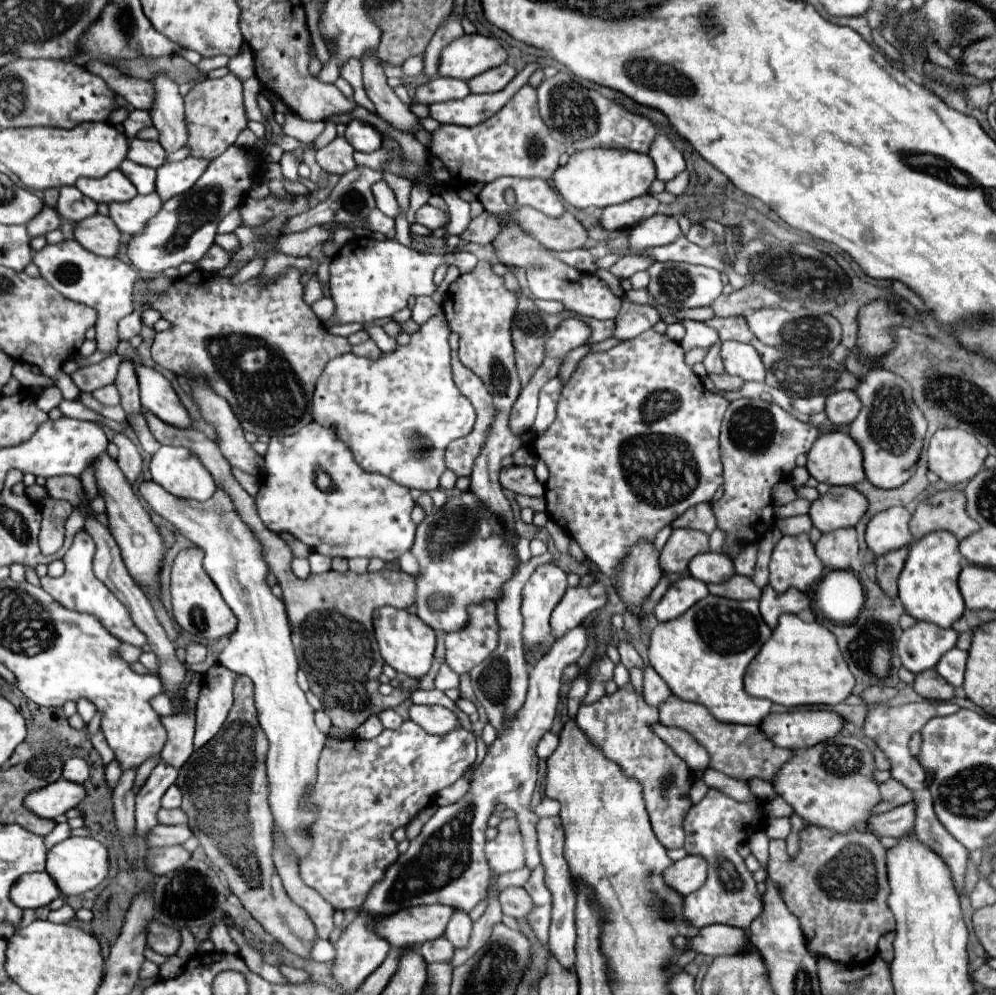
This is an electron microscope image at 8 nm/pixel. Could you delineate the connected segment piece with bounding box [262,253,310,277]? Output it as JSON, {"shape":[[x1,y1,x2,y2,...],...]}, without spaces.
{"shape":[[274,253,274,257,266,261,266,267,262,269,262,275,264,275,264,277,272,277,272,275,280,273,280,271,286,269,286,267,308,269,308,267,310,267,310,259,308,259,308,257,304,257,304,259,294,259,294,257,286,257,286,255]]}

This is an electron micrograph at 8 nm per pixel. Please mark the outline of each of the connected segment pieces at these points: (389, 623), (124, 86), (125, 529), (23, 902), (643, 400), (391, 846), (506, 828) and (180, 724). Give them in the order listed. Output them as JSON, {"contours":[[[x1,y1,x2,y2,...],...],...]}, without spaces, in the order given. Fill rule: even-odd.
{"contours":[[[382,607,374,613,374,631,376,631,376,641,380,645,382,659,394,667,398,673,406,677,422,677,428,673,434,657,434,647,436,647,436,637,434,629,424,625,416,615,396,609,396,607]],[[90,61,86,65,86,69,104,77,104,81,110,85,110,89,114,89,118,95,126,97,130,107,142,109,142,111,150,111,154,107,156,91,154,91,154,85,150,81,144,81,138,77,124,77,114,67,108,67,108,65,98,63,98,61]],[[106,451,94,461,94,469,96,469,98,489,102,491,102,495,106,499,110,533,112,533,112,537,116,539,116,543,122,551,122,559,124,559,126,569,136,579,136,583,148,585,152,589,152,593,156,593,162,599,160,585,158,585,158,579,156,579,158,577,158,565,162,561,162,541,160,541,160,535,156,533,156,525,152,523,150,515,144,511,144,507,136,499,130,483,124,479,116,461,112,461]],[[26,873,10,889,10,901,20,909,36,909,48,905,60,893,48,873]],[[652,329,642,333,640,337,622,341,620,345,612,347,610,351,588,353,578,363,578,367,574,369,570,381,564,385,560,401,558,401,556,421,548,427,546,433,542,433,542,435,538,435,530,441,530,449,550,469,550,481,546,483,546,489,554,495,554,501,548,503,550,517,562,529,566,529,572,539,576,539,576,543,582,547,586,557,610,579,614,589,618,589,618,583,620,583,618,581,620,565,628,557,632,547,636,547,642,541,646,541,646,543,654,541,662,527,670,525,686,509,690,509,698,503,708,503,714,497,716,489,722,485,722,463,720,463,720,451,718,451,718,433,720,433,720,423,722,423,722,415,724,415,726,407,728,407,728,401,724,397,720,397,718,393,712,393,708,387,704,387,700,377,684,363,682,347,676,341,668,339,666,335,654,333]],[[404,721,400,729,394,729,394,731,388,731,384,729,382,735,378,735,376,739,370,739,370,741,364,741,364,739,356,739,356,737,350,737,346,741,334,741,334,739,326,739,326,745,324,745,324,751,320,755,320,761,318,761,318,781,316,781,316,805,320,805,320,817,316,821,316,825,312,825,312,835,314,835,314,845,312,845,312,851,308,853,306,861,300,861,300,877,302,881,316,889,332,907,336,909,358,909,362,903,364,903,364,897,368,895,368,889,380,881,380,877,384,877,384,869,388,865,392,865,392,861,396,861,398,857,398,849,396,849,396,841,392,839,392,833,394,829,398,827,404,827,420,809,424,809,426,805,430,805,430,801,436,799,436,793,448,785,452,785,456,779,462,777,464,769,470,767,472,763,476,761,476,741,474,741,474,735,468,733,466,729,452,729,450,733,446,735,430,735,426,733,424,729,420,729,416,723,412,721]],[[504,819,498,825,498,837,494,841,488,841,486,845,486,857,492,869,496,869,496,877,500,873,516,871,524,867,524,837,520,833,516,819]],[[176,713,172,717,162,717,162,723,168,731,168,745,162,751,162,761,180,769,192,755,192,737,194,737,194,713,184,715]]]}

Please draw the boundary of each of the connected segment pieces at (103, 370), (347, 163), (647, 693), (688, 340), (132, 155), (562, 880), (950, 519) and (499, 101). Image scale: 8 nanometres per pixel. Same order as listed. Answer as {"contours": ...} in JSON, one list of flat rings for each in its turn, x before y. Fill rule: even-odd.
{"contours":[[[110,355,110,357,106,357,104,361,96,363,96,365,90,365,90,367,74,371,70,377,72,377,74,385,80,391,92,393,98,387,114,383,116,373,118,373,118,365,120,365,120,357,118,355]],[[336,137,332,143,316,151,316,161,318,165,332,175,344,175,352,169,356,169,356,163,352,159,354,149,348,145,344,137]],[[646,667,644,669,644,701,650,707,660,707,664,701,668,701,668,697,672,697,668,683,652,667]],[[686,319,686,321,682,321,682,325,686,327,686,337,682,339,682,347,684,347,684,351,690,351,690,349,694,349,694,347,702,347,702,349,708,349,708,347,712,347,714,343,718,343,720,339,716,337,716,331,712,331,710,327,706,327,704,323,700,323,700,321,690,321,690,319]],[[132,139,128,149,128,159,136,161,138,165,146,167,158,167,166,159,166,151,158,141,144,141,144,139]],[[560,817,552,819,540,819,536,823,536,835,538,835,538,845,540,845,540,855,542,855,542,865,546,867,546,885,552,891,552,921,550,921,550,931,548,931,548,949,550,953,558,959,558,963,564,969,574,969,576,963,576,927,574,927,574,891,572,891,572,875,568,871,568,863,564,859,564,829,560,825]],[[938,491,936,495,918,503,910,519,910,533,914,541,922,539,932,531,950,531,958,541,978,531,977,521,970,519,964,509,962,491]],[[528,63,522,71,516,73,516,77,508,83,506,89,490,95,468,95,464,99,456,101,444,101,444,103,432,103,428,105,430,117,436,119,438,123,454,123,454,125,478,125,478,121,486,121,492,117,492,113,500,111,506,101,520,89,524,83,528,83,530,75,534,71,542,69,538,63]]]}

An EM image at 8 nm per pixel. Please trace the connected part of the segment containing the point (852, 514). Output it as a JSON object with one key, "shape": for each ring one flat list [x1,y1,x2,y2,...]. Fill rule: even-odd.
{"shape":[[830,487,826,495,820,495,810,505,812,525,820,533,830,533,842,527,854,527,860,517,866,513,868,501,854,487]]}

